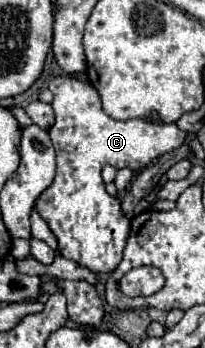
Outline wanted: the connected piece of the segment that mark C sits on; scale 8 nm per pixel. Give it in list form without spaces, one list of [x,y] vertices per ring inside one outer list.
[[[57,76],[49,82],[49,90],[53,92],[53,110],[55,110],[55,124],[49,128],[51,142],[59,148],[57,152],[57,174],[53,184],[43,190],[37,198],[35,208],[41,218],[47,222],[51,232],[57,238],[57,246],[61,256],[75,260],[79,266],[89,268],[91,272],[113,272],[123,256],[125,240],[129,234],[129,220],[121,212],[119,198],[113,198],[105,190],[105,182],[101,178],[101,170],[105,164],[114,167],[129,168],[141,171],[149,166],[157,156],[179,148],[185,142],[185,132],[179,130],[175,124],[161,122],[159,114],[151,112],[147,118],[133,118],[133,120],[113,120],[101,110],[101,98],[97,90],[89,82],[79,82],[69,76]]]

